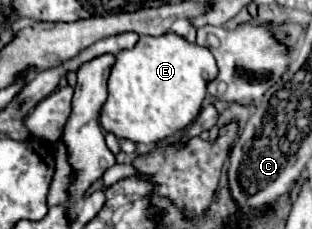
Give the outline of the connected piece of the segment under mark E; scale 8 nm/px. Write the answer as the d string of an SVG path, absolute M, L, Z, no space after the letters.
M168 32L162 36L142 36L138 44L130 50L116 54L116 62L108 80L108 100L100 112L100 124L104 130L116 134L118 138L128 138L134 144L156 144L168 136L182 132L188 124L194 122L202 108L206 96L206 86L218 74L216 60L208 48L188 42L186 38Z

